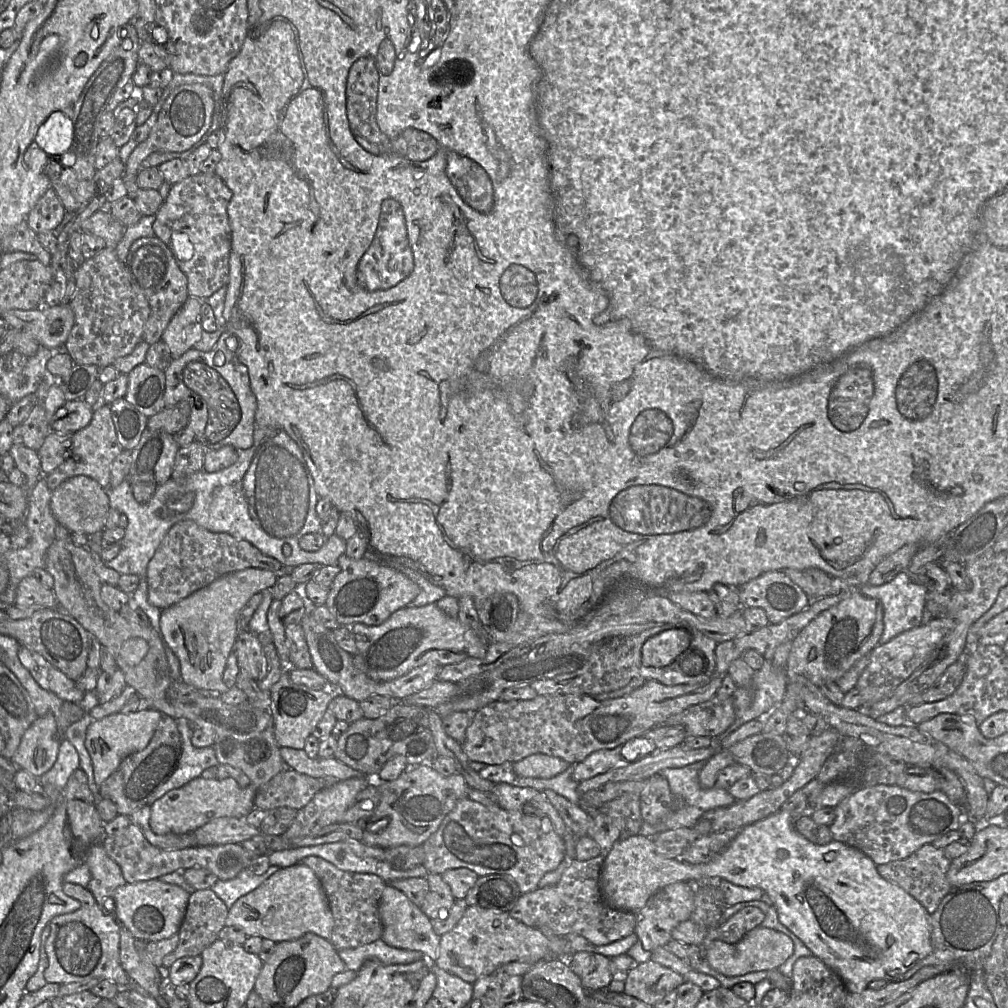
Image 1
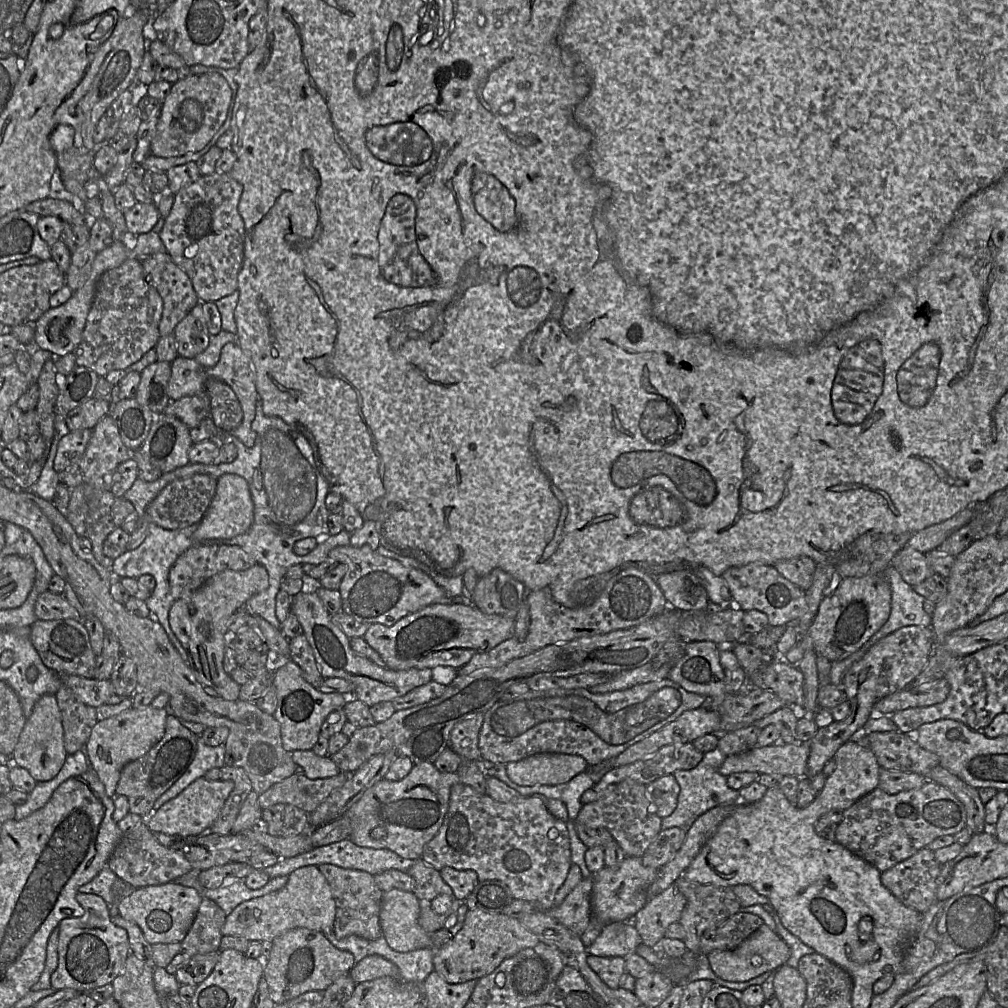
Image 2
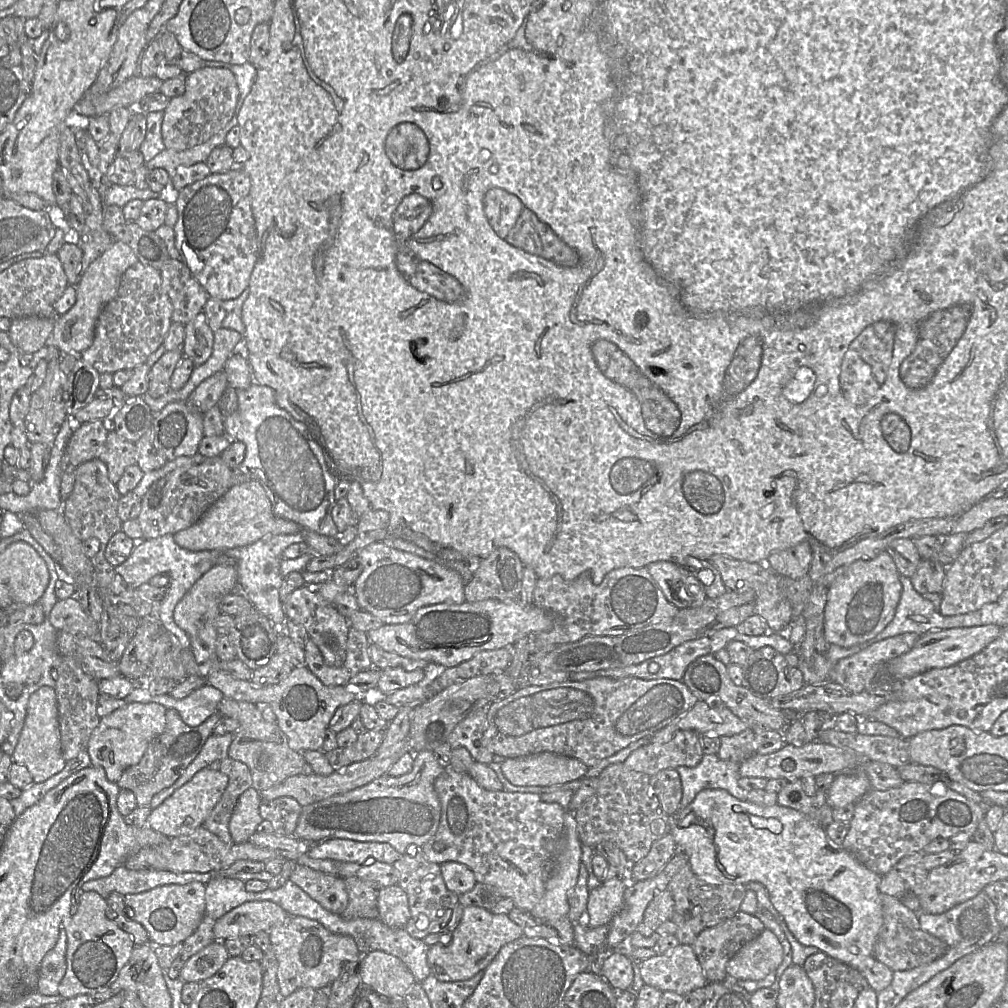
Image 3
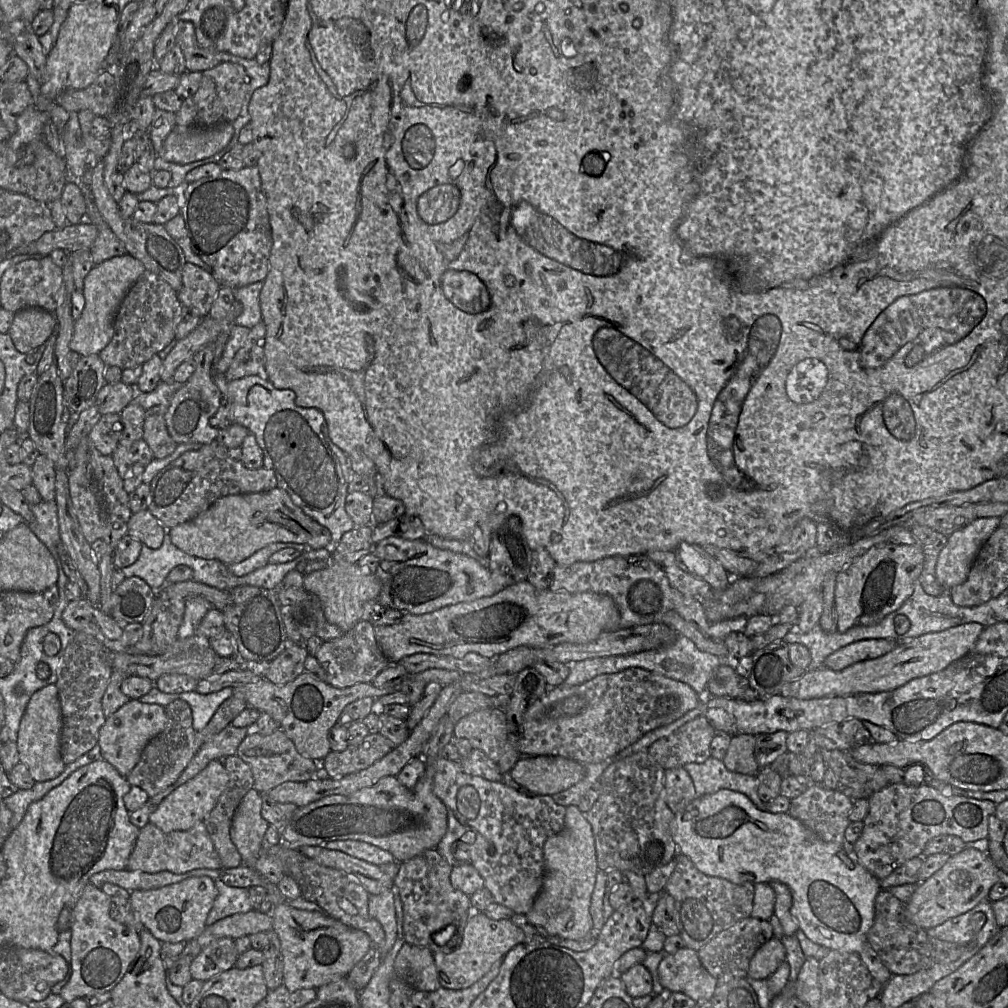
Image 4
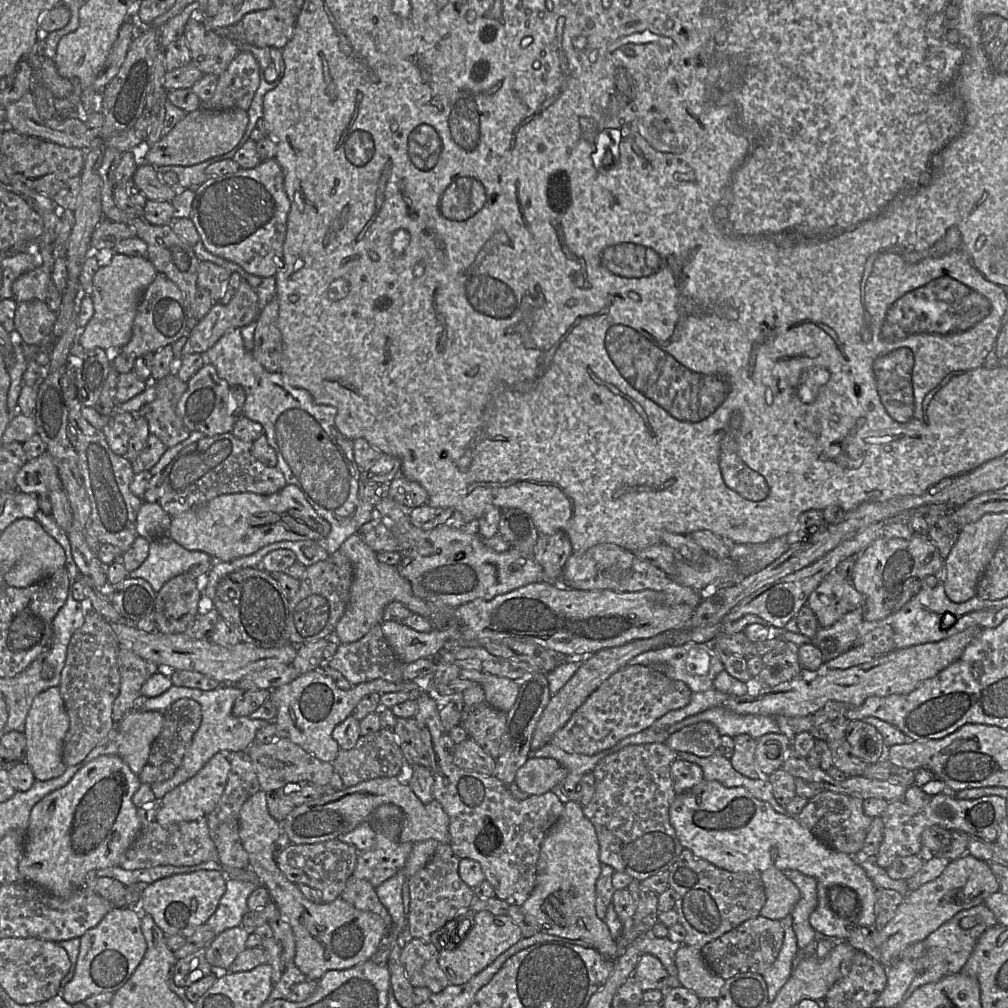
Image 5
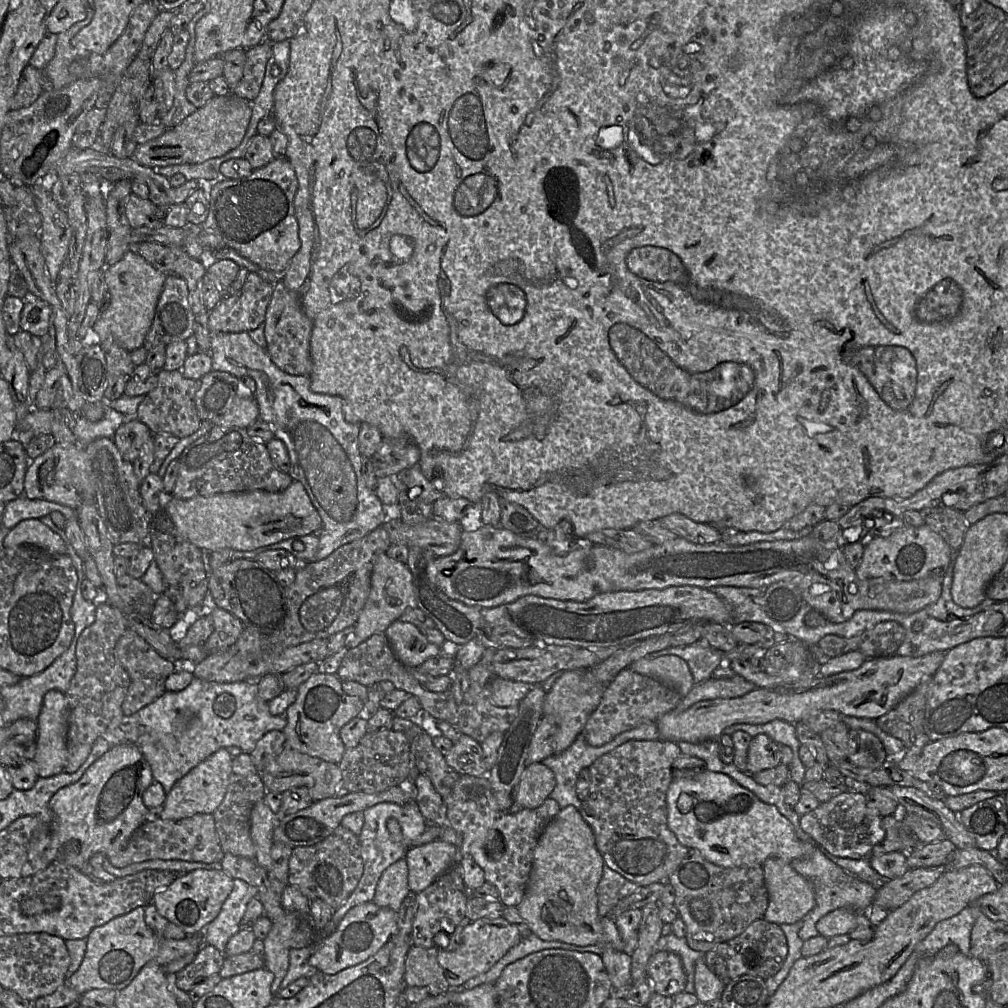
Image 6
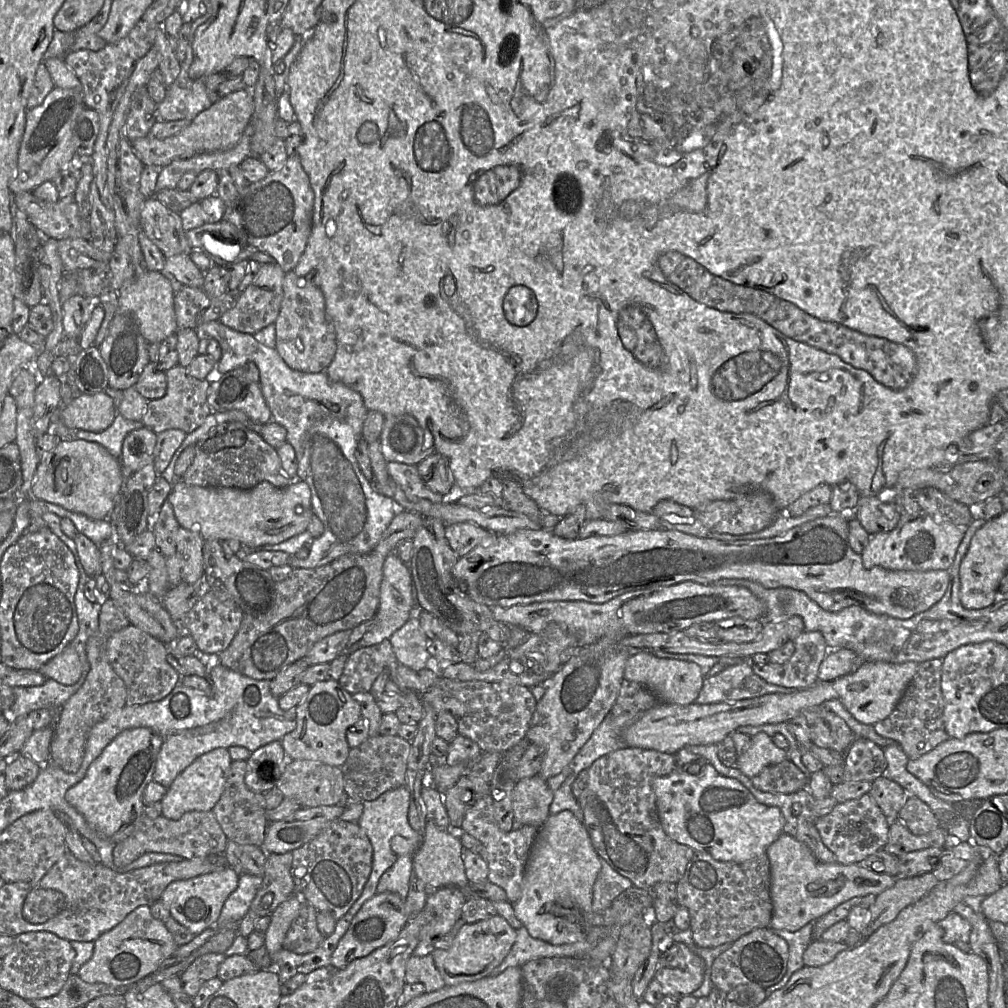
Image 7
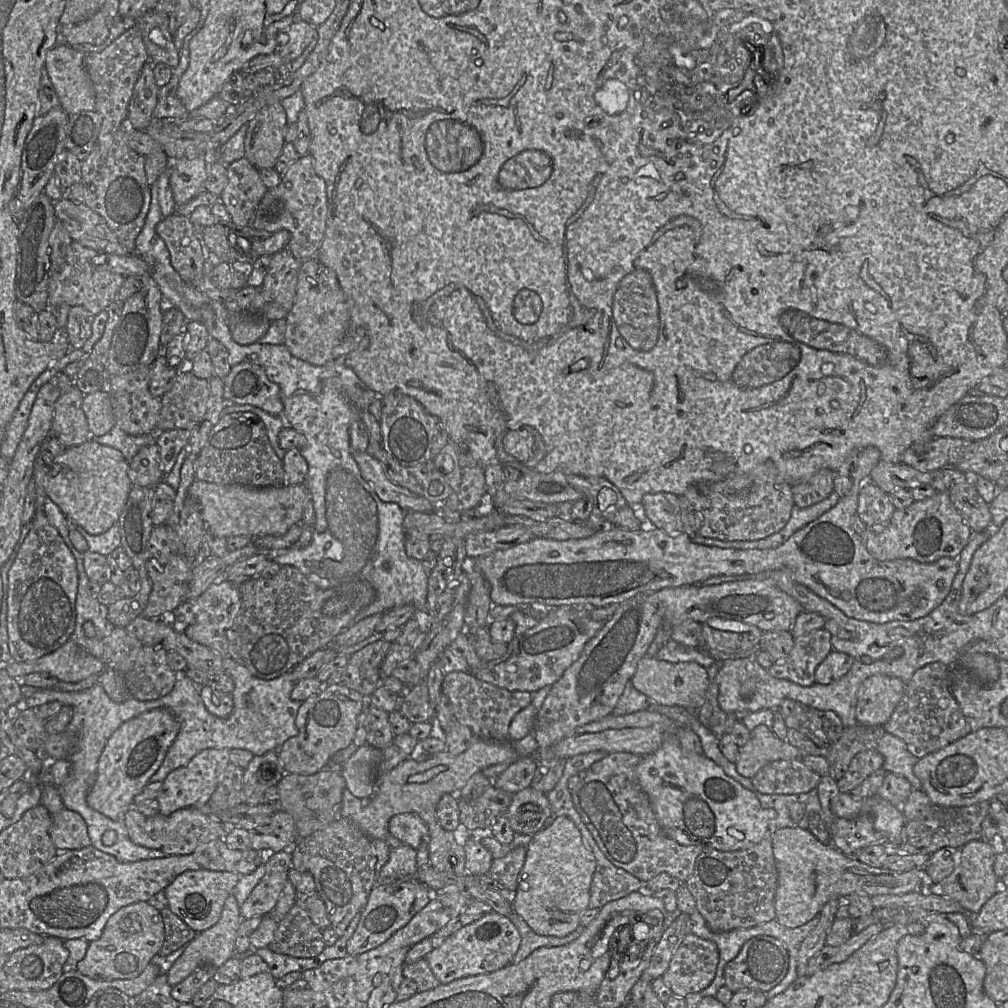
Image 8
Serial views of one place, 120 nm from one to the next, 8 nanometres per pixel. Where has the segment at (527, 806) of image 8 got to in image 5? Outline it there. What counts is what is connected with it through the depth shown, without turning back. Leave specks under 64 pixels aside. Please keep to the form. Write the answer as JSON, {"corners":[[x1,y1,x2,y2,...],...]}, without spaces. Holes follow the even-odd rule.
{"corners":[[530,756,517,771,515,782,529,796,545,794,564,780,567,770,555,759]]}

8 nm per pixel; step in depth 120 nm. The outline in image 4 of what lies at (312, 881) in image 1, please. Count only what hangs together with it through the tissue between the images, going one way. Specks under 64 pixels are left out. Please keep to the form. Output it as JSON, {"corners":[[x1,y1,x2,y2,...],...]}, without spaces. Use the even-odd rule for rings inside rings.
{"corners":[[252,909,245,913,236,913,227,916,217,922,208,925,200,935,196,937,201,947,206,947,213,940,230,937,238,937,257,932,272,930,273,919,271,915]]}

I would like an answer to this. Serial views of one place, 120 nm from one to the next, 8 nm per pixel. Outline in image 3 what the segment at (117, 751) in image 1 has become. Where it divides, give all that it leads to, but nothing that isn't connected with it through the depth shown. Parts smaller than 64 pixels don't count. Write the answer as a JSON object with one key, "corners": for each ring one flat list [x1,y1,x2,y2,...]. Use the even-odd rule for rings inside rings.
{"corners":[[132,702,100,718,98,726,90,736,86,750,90,756,91,765,102,767,108,781,117,783,123,772,137,764,148,745,165,730,167,710,157,703]]}

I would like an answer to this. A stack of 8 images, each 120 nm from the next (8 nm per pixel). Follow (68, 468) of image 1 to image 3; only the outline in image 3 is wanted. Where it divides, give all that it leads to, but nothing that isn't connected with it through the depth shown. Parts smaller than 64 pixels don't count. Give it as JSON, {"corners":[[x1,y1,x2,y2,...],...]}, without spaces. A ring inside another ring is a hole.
{"corners":[[110,428,107,439,96,458,106,464,109,480,116,485,125,469,137,463,135,443,120,437]]}

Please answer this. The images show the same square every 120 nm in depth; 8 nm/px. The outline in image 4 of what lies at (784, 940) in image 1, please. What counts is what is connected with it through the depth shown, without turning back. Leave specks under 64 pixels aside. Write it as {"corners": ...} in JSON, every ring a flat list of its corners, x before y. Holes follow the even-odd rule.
{"corners":[[774,936,755,952,747,975,752,979,765,979,780,967,785,958,785,947,781,939]]}

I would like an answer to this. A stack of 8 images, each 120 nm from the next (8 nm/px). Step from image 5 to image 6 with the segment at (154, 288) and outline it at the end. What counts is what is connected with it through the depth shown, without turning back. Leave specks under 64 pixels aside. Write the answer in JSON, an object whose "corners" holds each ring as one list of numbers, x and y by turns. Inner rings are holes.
{"corners":[[167,275,158,299,151,327,143,348,151,350,158,345,185,341,196,329,196,317,188,301,186,281,176,275]]}

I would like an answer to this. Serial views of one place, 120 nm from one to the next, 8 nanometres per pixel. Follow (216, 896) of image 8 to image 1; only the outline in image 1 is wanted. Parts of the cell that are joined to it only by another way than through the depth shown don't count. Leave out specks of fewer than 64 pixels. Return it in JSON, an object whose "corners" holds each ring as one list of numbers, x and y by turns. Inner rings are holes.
{"corners":[[159,879,126,883,114,892,114,917,121,927,131,932,138,941,160,941,178,933,189,897,190,893,180,886]]}

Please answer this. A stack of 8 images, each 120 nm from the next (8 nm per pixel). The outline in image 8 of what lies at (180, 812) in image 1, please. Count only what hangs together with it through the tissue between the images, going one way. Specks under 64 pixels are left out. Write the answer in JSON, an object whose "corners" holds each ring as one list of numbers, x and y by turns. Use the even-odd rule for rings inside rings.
{"corners":[[205,749,194,756,186,766,172,771,164,780,157,797,159,813,169,816,180,809,200,807,209,803,230,763,229,756,227,749]]}

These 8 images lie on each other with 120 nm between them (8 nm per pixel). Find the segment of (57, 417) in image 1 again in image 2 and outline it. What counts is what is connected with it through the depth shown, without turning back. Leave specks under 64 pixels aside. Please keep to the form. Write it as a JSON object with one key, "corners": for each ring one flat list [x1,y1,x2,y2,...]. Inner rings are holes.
{"corners":[[90,398,80,406,69,411,65,417,70,432,92,429,105,415,110,414,111,401]]}

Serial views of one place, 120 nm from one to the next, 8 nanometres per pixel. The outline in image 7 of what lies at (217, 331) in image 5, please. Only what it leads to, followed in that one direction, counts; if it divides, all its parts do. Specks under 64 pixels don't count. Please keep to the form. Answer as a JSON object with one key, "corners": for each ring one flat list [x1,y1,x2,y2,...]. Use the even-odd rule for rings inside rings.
{"corners":[[278,263,261,264,251,284,239,294,233,308,219,319,225,326,249,335,261,331,277,319,283,299,283,279,285,271]]}

